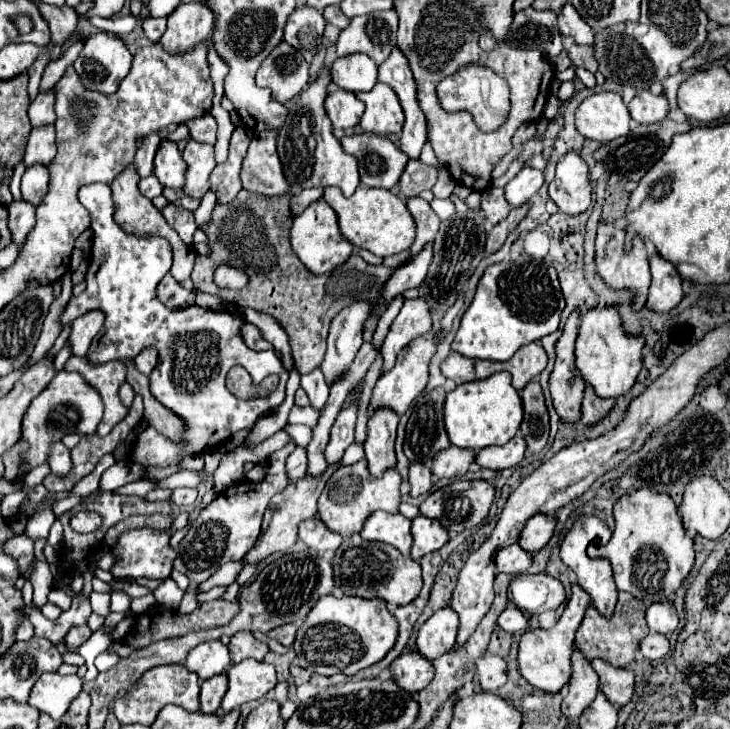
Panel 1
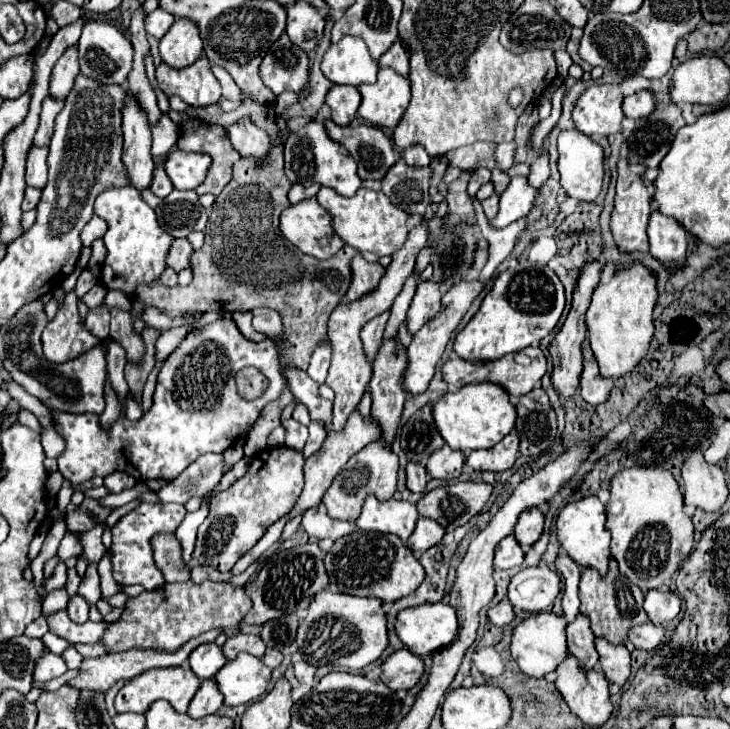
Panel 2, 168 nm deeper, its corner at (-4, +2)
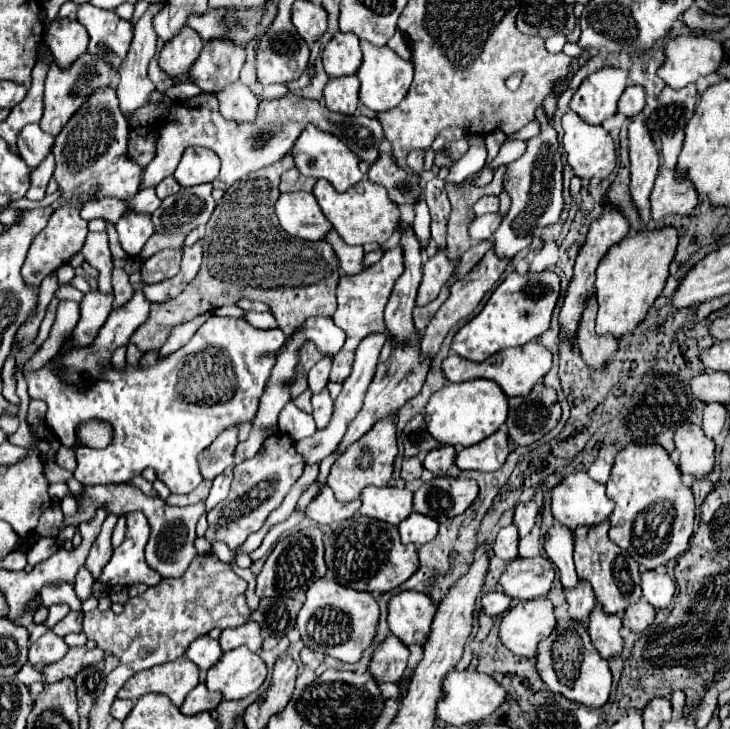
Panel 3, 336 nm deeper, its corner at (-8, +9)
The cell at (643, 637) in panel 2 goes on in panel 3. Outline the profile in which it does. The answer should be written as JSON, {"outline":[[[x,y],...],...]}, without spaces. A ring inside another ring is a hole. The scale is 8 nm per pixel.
{"outline":[[[641,600],[629,606],[629,610],[625,610],[623,626],[633,632],[643,632],[653,622],[653,618],[655,618],[655,608],[649,606],[649,602]]]}

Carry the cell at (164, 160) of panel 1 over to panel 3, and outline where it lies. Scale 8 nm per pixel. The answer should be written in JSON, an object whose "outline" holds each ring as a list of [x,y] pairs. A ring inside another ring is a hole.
{"outline":[[[187,148],[177,170],[175,180],[183,186],[199,186],[205,182],[213,182],[219,174],[219,158],[213,150],[207,148]]]}

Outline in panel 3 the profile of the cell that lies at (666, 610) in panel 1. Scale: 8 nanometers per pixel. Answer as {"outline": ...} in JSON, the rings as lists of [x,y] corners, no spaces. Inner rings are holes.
{"outline":[[[647,570],[641,574],[641,588],[643,588],[645,600],[653,608],[665,608],[675,598],[673,578],[669,574],[663,574],[657,570]]]}

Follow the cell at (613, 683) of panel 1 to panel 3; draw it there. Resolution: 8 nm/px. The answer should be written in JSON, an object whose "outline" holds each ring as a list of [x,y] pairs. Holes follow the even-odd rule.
{"outline":[[[595,604],[595,608],[589,614],[589,636],[599,650],[603,658],[607,656],[617,656],[623,650],[623,638],[619,634],[621,628],[621,618],[617,614],[605,614],[601,606]]]}

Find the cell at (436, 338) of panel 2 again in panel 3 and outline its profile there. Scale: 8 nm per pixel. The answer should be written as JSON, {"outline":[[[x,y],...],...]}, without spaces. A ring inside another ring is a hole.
{"outline":[[[491,248],[491,250],[483,256],[483,260],[481,260],[463,280],[459,280],[459,282],[455,282],[455,284],[451,286],[449,298],[447,298],[447,300],[443,302],[443,306],[435,312],[433,320],[431,320],[429,326],[425,328],[425,334],[423,334],[423,340],[421,340],[421,354],[423,354],[423,356],[427,356],[427,354],[435,356],[435,354],[439,352],[439,346],[441,346],[441,342],[445,340],[447,332],[449,332],[459,320],[469,318],[469,316],[473,314],[473,310],[479,306],[481,298],[483,298],[483,296],[493,288],[493,284],[501,278],[501,274],[503,274],[503,270],[507,268],[507,264],[509,264],[509,260],[507,260],[507,258],[497,258],[497,254],[495,254],[493,248]]]}

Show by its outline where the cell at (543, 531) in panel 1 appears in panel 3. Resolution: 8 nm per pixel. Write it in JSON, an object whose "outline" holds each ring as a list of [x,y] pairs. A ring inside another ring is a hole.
{"outline":[[[529,500],[529,502],[519,502],[515,506],[515,514],[513,514],[513,524],[519,528],[519,536],[525,536],[531,532],[531,528],[535,526],[535,518],[539,514],[539,506]]]}

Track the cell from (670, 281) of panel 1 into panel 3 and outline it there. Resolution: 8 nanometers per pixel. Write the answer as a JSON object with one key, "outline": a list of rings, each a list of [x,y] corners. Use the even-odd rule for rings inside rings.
{"outline":[[[665,168],[657,174],[651,192],[653,220],[661,220],[667,214],[691,214],[697,202],[697,190],[685,174],[679,174],[675,168]]]}

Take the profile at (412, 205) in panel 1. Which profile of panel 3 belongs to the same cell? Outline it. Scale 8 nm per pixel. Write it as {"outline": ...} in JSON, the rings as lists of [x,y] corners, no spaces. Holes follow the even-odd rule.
{"outline":[[[395,246],[391,250],[385,250],[381,260],[369,266],[367,270],[361,270],[361,274],[355,274],[355,276],[343,274],[339,278],[339,284],[337,284],[339,308],[333,314],[333,322],[347,334],[347,340],[343,348],[333,356],[333,368],[329,376],[331,382],[343,382],[349,376],[349,370],[353,368],[353,354],[365,336],[373,332],[385,332],[385,322],[383,322],[385,302],[389,300],[393,284],[401,274],[403,274],[403,250],[401,246]]]}

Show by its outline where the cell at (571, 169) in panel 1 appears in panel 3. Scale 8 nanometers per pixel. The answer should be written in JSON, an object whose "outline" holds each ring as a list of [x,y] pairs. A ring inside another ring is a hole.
{"outline":[[[569,110],[565,116],[563,116],[563,130],[565,130],[565,136],[563,136],[563,146],[565,146],[565,152],[567,152],[567,160],[573,168],[573,172],[583,178],[583,180],[589,180],[589,178],[599,178],[599,180],[605,180],[613,168],[615,168],[615,144],[613,144],[613,138],[609,136],[609,132],[603,128],[603,126],[593,126],[593,124],[587,124],[579,118],[577,112]]]}

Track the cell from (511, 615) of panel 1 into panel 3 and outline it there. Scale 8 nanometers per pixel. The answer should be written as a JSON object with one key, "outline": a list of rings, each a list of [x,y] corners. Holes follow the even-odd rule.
{"outline":[[[495,590],[495,592],[489,592],[481,598],[481,606],[483,606],[483,612],[489,614],[489,616],[499,616],[503,614],[511,604],[511,598],[503,592],[503,590]]]}

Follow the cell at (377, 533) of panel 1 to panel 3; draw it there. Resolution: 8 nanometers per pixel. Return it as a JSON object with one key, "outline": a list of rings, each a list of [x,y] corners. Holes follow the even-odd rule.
{"outline":[[[367,486],[361,492],[361,508],[359,512],[363,516],[371,516],[389,524],[399,524],[411,514],[411,502],[413,492],[409,488],[397,488],[397,486]]]}

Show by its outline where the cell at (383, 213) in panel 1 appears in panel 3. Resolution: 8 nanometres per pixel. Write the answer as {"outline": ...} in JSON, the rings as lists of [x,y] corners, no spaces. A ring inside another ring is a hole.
{"outline":[[[363,178],[343,194],[339,194],[327,180],[317,180],[317,184],[313,186],[313,196],[317,198],[317,204],[325,214],[325,218],[331,222],[331,226],[347,244],[353,246],[355,244],[363,246],[369,242],[383,244],[397,230],[397,220],[399,220],[397,206],[389,200],[383,186],[377,186],[367,178]]]}

